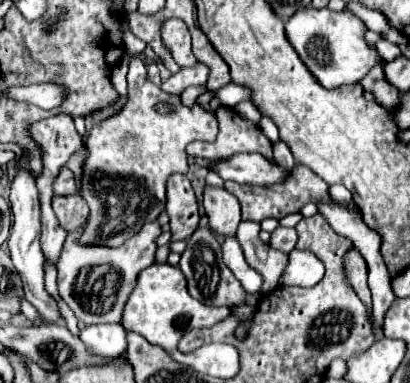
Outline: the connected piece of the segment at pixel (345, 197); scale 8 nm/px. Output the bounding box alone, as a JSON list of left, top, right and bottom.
[329,184,352,201]

